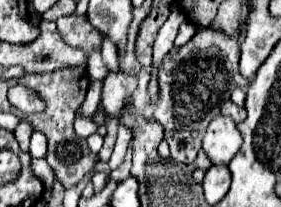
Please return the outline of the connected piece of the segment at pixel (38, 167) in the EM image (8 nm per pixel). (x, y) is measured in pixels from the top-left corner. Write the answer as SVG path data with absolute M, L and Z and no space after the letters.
M31 157L31 163L34 174L42 181L45 189L51 188L55 180L55 174L46 159Z

